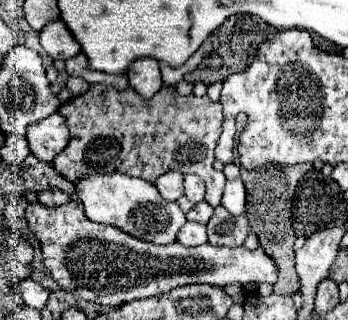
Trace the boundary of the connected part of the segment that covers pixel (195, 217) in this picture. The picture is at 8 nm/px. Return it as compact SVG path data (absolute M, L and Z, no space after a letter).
M206 201L196 203L194 209L188 211L188 215L186 215L188 221L198 221L198 223L208 223L210 217L212 217L212 207Z

